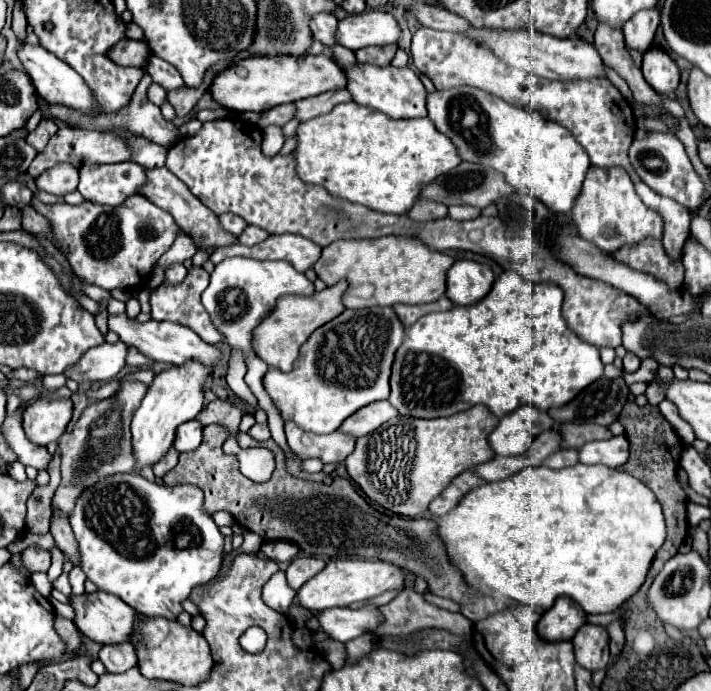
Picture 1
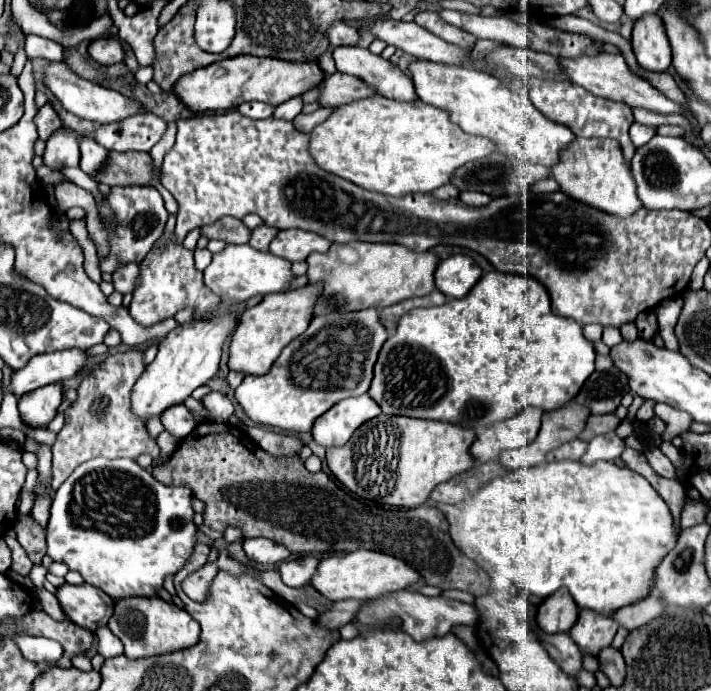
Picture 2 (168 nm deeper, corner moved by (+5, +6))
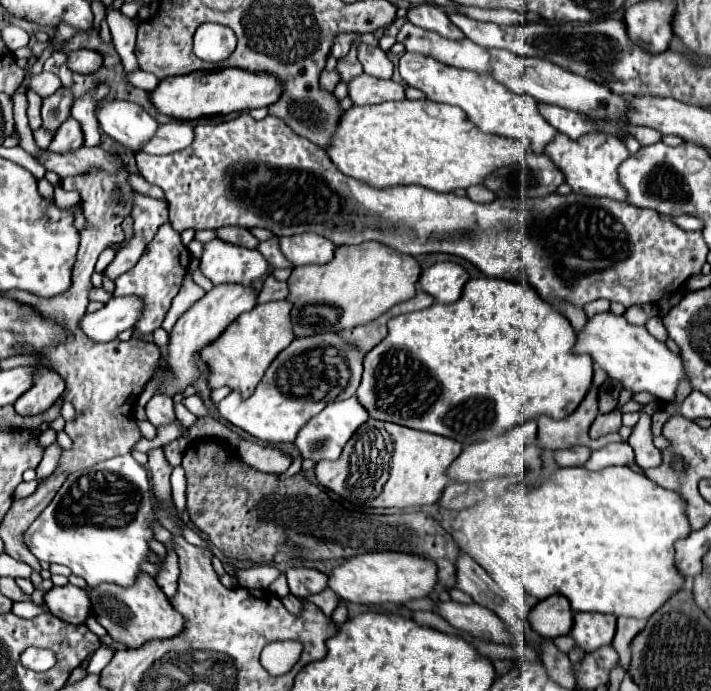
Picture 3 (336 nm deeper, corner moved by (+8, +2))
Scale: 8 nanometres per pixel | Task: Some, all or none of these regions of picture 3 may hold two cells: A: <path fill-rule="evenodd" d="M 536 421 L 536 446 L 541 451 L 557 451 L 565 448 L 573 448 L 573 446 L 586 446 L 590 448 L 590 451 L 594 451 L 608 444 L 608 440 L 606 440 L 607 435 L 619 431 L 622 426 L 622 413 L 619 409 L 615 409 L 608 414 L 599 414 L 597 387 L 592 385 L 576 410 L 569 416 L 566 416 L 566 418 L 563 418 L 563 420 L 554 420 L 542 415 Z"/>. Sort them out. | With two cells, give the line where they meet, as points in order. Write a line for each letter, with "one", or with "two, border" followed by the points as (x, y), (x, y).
A: two, border (599, 415), (589, 425), (588, 434), (592, 438), (606, 435)

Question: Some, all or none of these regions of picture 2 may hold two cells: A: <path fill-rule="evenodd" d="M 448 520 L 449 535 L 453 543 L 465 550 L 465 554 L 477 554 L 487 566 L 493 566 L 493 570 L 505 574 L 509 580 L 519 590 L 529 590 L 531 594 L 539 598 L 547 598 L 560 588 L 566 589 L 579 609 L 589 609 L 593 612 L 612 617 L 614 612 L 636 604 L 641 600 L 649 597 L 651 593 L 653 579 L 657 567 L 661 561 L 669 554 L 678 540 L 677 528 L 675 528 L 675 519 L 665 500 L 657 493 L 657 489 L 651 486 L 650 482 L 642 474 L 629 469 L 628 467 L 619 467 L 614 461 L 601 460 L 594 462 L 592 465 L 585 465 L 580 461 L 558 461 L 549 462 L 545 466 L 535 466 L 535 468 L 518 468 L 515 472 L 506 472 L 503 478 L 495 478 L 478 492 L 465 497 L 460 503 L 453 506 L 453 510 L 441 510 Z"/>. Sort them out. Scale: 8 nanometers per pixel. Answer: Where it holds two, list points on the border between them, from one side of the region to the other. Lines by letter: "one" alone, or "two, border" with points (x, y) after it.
A: one

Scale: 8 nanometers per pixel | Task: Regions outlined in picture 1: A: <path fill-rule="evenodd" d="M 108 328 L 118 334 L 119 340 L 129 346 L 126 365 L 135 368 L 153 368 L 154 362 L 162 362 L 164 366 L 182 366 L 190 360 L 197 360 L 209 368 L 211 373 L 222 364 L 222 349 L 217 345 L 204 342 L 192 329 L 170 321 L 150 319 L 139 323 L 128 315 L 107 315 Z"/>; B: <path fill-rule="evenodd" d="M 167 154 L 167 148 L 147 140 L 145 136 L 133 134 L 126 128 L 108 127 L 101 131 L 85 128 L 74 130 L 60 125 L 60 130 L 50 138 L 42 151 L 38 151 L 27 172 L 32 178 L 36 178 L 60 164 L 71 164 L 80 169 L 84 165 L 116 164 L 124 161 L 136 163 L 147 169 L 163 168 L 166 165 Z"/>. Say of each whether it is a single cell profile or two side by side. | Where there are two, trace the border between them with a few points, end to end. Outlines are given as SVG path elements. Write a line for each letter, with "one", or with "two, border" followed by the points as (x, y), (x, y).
A: two, border (129, 346), (134, 345), (142, 353), (155, 361)
B: two, border (101, 131), (109, 132), (122, 141), (129, 154), (129, 160)

